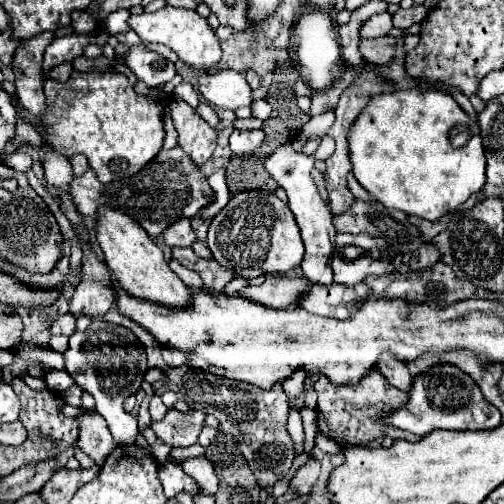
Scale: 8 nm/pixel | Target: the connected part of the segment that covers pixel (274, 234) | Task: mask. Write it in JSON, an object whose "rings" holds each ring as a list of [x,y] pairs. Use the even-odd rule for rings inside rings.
{"rings":[[[268,190],[234,194],[230,202],[212,218],[206,244],[218,264],[230,268],[242,278],[254,278],[270,272],[284,274],[296,268],[304,256],[304,244],[288,204]]]}

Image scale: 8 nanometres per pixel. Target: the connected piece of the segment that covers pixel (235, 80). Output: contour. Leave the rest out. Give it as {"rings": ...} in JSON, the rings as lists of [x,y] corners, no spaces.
{"rings":[[[220,70],[218,74],[202,74],[198,78],[200,94],[220,108],[252,106],[252,90],[242,74],[234,70]]]}

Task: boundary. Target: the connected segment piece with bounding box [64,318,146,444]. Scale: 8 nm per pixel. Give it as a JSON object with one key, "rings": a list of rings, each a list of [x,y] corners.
{"rings":[[[94,318],[92,324],[84,332],[74,332],[70,336],[68,350],[64,352],[64,368],[70,372],[70,376],[76,380],[80,388],[88,390],[94,396],[96,410],[106,418],[110,434],[116,440],[116,444],[134,444],[136,440],[138,422],[134,416],[124,412],[122,400],[138,392],[142,378],[106,378],[106,374],[118,372],[120,376],[124,376],[124,374],[144,374],[146,372],[146,352],[144,348],[136,352],[134,344],[136,340],[130,334],[124,336],[120,326]]]}

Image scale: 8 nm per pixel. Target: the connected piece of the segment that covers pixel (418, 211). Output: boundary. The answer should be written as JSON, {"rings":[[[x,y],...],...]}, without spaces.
{"rings":[[[436,88],[394,90],[374,96],[354,122],[348,140],[356,180],[386,208],[396,208],[410,216],[438,220],[450,210],[460,208],[486,184],[486,156],[476,120],[472,120],[448,92]]]}

